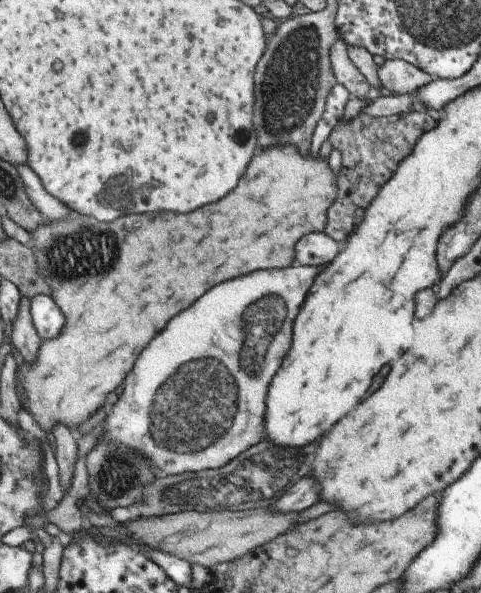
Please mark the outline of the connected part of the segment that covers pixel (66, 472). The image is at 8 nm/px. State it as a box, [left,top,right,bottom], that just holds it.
[54,425,78,492]

